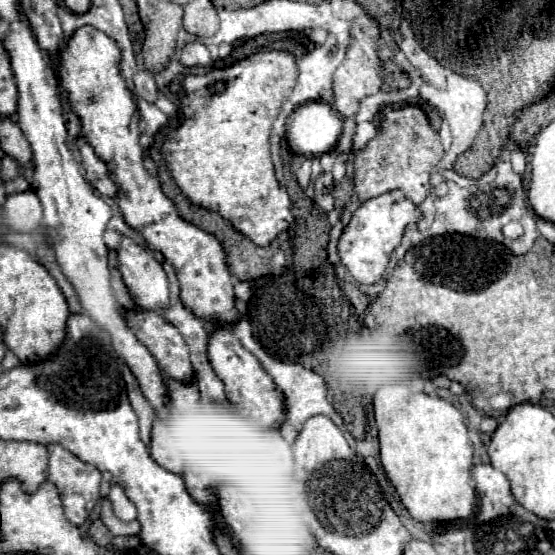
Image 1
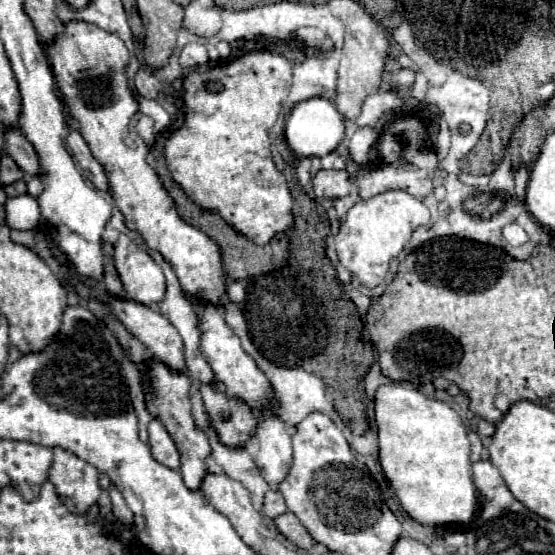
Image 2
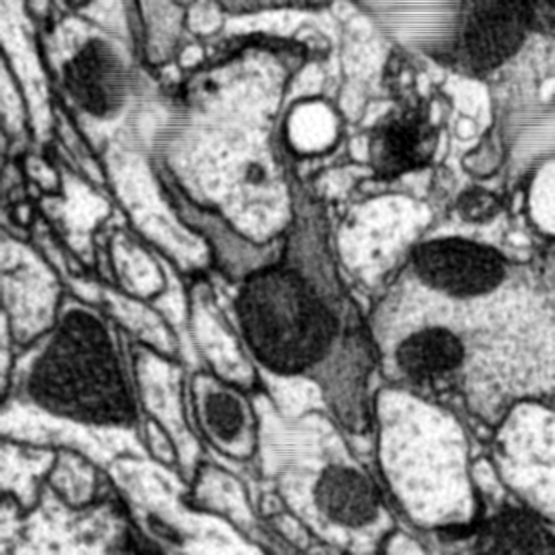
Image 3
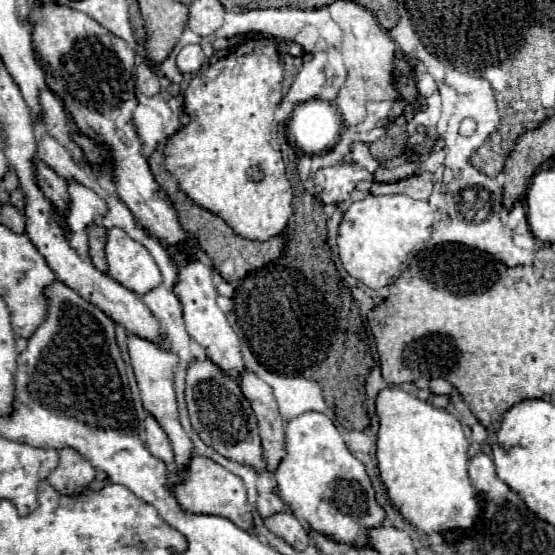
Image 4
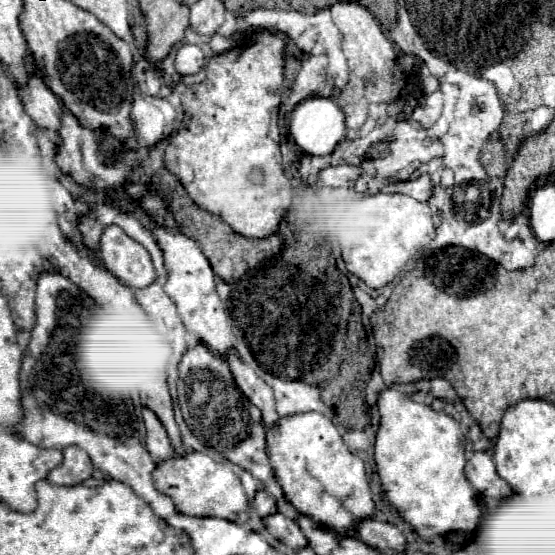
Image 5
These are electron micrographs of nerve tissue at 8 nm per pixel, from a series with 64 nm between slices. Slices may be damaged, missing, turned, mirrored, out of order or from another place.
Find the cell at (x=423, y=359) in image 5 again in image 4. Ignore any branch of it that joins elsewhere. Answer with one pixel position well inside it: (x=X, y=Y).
(x=501, y=335)

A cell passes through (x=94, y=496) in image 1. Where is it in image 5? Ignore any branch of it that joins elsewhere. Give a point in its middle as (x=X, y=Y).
(x=77, y=468)

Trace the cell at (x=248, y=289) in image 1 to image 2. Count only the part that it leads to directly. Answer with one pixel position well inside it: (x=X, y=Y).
(x=237, y=292)

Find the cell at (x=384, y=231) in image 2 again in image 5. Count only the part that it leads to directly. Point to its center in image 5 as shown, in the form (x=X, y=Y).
(x=378, y=236)

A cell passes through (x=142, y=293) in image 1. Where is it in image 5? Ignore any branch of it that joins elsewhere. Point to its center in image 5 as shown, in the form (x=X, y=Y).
(x=122, y=256)

